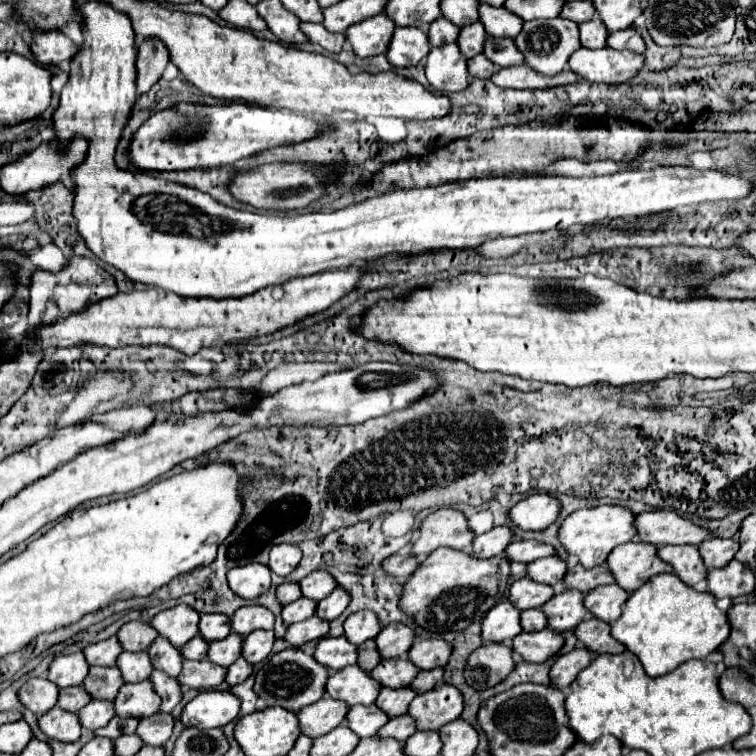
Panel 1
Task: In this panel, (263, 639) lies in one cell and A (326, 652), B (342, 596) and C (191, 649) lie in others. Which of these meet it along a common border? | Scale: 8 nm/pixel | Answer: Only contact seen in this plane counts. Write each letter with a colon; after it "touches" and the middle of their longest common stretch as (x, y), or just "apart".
A: apart
B: apart
C: apart

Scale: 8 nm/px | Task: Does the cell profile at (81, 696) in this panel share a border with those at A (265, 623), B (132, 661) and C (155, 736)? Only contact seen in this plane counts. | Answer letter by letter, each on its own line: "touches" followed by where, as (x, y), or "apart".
A: apart
B: apart
C: apart

